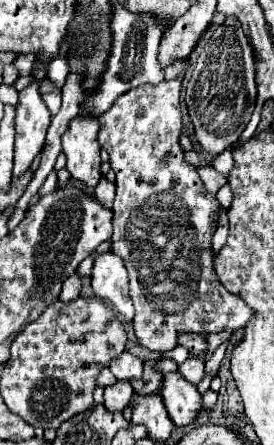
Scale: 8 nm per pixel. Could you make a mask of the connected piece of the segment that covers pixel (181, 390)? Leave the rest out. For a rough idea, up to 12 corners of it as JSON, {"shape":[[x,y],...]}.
{"shape":[[180,372],[164,376],[160,394],[176,426],[202,410],[196,386]]}

